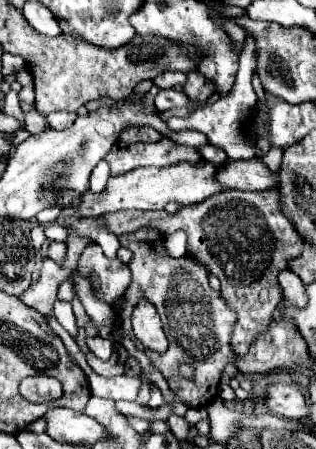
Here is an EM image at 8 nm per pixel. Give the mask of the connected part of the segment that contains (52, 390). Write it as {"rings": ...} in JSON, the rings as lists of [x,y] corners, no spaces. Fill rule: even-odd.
{"rings":[[[26,377],[20,383],[20,393],[32,403],[46,403],[62,397],[62,385],[54,377]]]}

